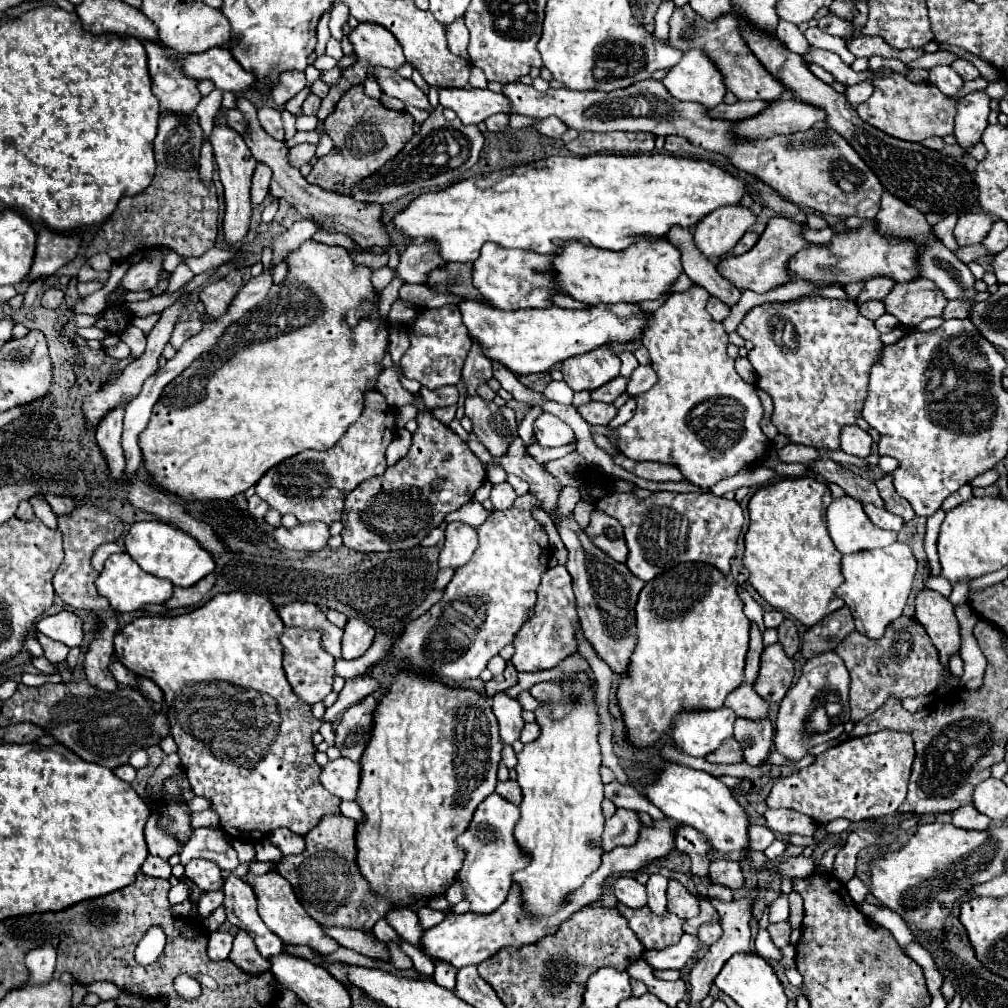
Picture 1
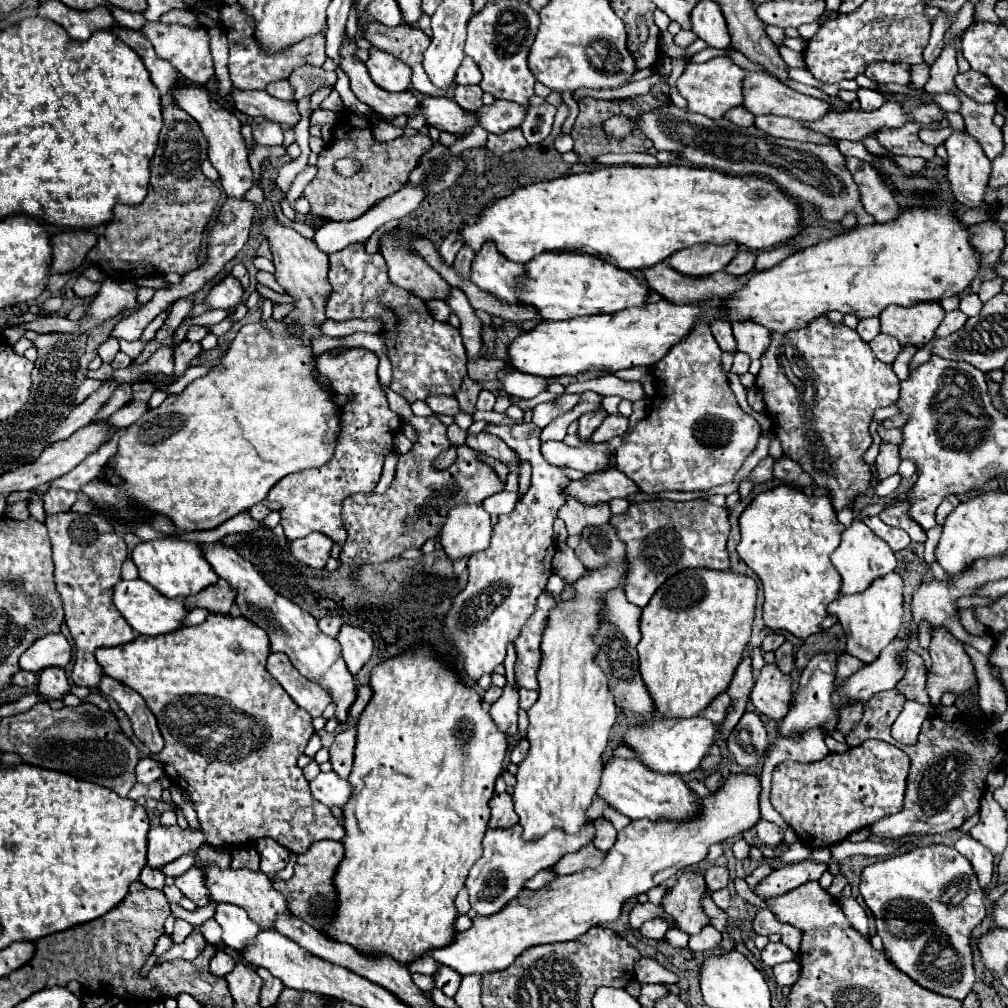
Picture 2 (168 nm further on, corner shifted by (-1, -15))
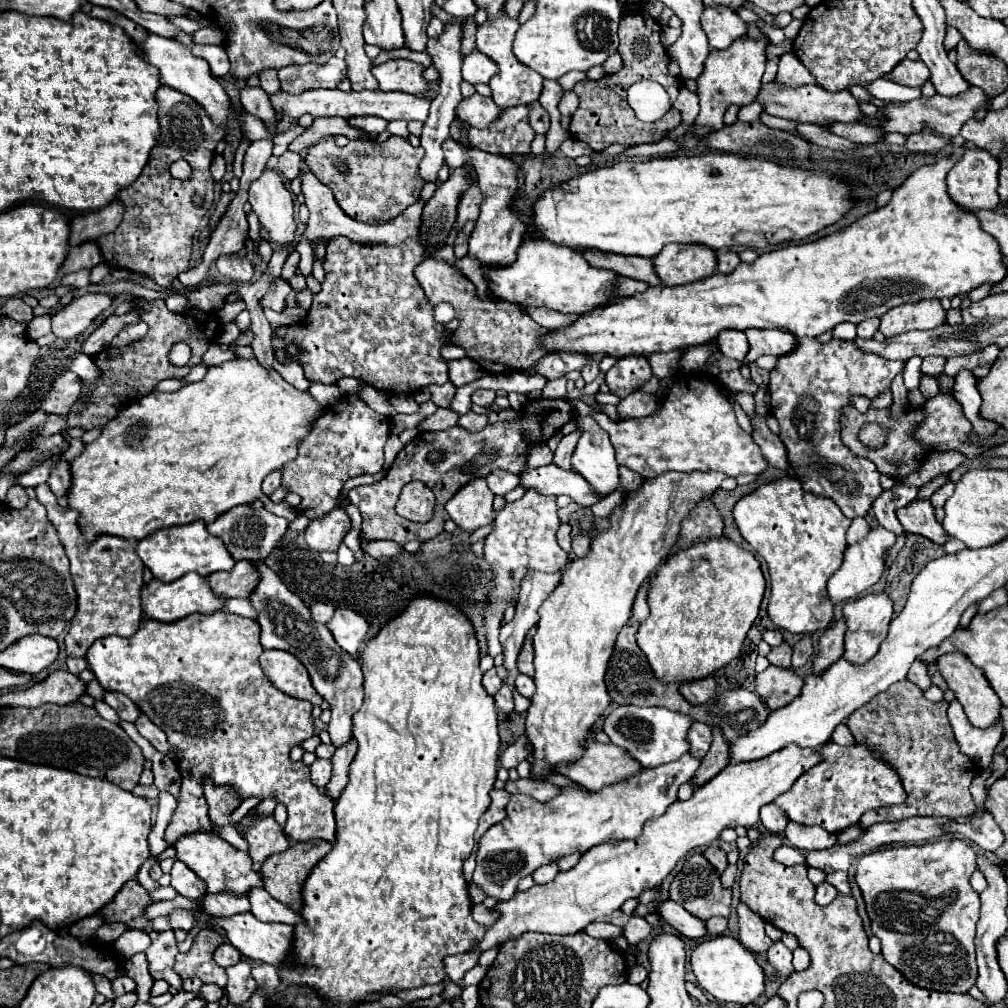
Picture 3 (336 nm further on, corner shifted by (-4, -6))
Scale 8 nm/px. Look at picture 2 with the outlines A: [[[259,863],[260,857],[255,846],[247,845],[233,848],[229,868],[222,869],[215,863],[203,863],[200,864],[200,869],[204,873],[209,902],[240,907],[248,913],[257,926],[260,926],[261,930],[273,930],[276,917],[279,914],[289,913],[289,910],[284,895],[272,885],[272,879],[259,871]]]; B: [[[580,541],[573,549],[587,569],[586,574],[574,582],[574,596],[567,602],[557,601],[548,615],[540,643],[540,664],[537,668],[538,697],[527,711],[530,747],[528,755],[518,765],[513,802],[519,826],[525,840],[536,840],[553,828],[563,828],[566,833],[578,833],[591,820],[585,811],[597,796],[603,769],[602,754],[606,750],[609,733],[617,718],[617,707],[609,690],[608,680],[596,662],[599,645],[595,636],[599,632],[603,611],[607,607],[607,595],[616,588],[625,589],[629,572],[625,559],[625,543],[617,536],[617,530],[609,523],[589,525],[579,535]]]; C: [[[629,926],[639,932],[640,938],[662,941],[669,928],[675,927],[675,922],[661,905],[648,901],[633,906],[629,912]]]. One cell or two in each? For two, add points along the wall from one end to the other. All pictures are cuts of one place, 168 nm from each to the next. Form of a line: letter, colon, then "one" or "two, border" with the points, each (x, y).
A: two, border (230, 867), (247, 867), (258, 871)
B: two, border (624, 558), (615, 563), (605, 563), (593, 567), (587, 571)
C: two, border (669, 927), (661, 918), (655, 917), (646, 920), (636, 930)

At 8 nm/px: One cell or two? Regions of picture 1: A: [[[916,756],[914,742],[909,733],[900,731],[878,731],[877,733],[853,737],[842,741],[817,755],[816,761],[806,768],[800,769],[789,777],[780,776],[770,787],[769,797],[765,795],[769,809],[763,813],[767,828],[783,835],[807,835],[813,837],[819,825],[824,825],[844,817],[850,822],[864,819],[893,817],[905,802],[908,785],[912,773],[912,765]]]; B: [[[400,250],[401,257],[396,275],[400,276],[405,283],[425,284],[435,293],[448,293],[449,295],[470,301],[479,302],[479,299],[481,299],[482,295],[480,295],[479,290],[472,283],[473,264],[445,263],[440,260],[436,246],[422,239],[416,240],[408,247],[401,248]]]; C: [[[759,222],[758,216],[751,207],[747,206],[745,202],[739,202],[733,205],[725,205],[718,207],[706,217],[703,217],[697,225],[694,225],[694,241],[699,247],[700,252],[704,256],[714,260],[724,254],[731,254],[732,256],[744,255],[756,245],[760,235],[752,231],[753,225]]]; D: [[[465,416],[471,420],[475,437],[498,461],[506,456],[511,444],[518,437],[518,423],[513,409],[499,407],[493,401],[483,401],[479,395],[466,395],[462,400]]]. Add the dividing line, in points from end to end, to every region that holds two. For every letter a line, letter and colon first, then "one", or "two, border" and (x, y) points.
A: two, border (769, 809), (779, 807), (793, 808), (798, 812), (806, 814), (818, 825)
B: two, border (445, 263), (433, 268), (424, 278), (424, 283)
C: two, border (751, 231), (748, 231), (734, 245), (731, 253)
D: one

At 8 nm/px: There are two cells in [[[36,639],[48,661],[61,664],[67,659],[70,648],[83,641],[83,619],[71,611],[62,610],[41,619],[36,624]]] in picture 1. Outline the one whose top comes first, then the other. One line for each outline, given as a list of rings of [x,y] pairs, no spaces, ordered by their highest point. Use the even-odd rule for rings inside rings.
[[[59,611],[55,615],[41,619],[36,625],[37,632],[44,633],[70,648],[79,646],[84,638],[83,619],[71,611]]]
[[[36,632],[35,634],[37,642],[43,648],[44,656],[48,661],[61,664],[67,659],[67,653],[69,653],[70,647],[47,637],[44,633]]]

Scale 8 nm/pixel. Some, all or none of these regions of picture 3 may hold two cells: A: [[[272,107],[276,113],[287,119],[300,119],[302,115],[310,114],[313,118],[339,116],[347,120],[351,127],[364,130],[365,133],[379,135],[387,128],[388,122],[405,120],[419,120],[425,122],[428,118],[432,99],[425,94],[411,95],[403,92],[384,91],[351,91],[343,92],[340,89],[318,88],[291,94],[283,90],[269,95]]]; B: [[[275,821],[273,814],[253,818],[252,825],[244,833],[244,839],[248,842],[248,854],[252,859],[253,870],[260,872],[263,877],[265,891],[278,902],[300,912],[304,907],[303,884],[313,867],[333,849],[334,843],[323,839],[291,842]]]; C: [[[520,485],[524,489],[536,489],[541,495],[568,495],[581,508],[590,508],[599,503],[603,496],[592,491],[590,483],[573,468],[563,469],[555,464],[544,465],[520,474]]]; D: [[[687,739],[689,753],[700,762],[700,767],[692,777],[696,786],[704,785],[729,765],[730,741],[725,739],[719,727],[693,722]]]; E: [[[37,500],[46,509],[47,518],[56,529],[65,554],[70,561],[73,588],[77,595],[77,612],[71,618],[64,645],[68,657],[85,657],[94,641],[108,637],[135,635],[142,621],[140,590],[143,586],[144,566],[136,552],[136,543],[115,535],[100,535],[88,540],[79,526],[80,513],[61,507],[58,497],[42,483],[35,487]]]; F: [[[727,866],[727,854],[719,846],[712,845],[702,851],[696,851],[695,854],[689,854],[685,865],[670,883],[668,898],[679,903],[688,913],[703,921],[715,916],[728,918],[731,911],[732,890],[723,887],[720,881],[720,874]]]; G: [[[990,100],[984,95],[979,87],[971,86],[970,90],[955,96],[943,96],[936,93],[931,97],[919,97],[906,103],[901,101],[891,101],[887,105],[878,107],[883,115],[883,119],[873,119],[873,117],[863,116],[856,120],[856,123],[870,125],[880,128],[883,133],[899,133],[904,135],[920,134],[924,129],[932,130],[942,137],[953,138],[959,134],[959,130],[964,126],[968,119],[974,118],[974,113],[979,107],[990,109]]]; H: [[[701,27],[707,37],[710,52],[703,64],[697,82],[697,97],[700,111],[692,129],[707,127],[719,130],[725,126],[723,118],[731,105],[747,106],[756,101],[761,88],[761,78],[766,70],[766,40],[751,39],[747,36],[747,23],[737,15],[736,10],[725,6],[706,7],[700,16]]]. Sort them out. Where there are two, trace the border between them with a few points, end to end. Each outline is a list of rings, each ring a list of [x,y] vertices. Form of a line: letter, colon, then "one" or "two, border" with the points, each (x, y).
A: two, border (346, 119), (356, 115), (374, 114), (388, 121)
B: two, border (291, 842), (285, 850), (271, 854), (262, 863), (260, 872)
C: one
D: two, border (711, 726), (710, 746), (700, 761)
E: one
F: two, border (701, 851), (706, 860), (720, 873)
G: one
H: two, border (746, 36), (743, 35), (736, 38), (725, 48), (710, 50)

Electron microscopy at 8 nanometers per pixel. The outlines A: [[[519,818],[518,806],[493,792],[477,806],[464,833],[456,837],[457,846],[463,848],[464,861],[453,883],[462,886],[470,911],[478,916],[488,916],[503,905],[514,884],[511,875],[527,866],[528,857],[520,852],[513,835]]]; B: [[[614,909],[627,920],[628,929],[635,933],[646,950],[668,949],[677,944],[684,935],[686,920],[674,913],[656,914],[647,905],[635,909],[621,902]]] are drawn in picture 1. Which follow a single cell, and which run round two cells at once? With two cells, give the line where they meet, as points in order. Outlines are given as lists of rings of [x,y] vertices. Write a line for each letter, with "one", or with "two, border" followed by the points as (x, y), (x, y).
A: one
B: one

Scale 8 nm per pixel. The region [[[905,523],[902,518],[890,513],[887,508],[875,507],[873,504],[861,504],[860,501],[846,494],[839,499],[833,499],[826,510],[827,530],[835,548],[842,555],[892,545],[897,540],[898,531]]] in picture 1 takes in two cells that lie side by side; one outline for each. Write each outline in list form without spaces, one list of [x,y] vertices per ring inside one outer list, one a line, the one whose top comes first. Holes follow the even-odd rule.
[[[843,495],[833,499],[826,510],[826,527],[842,555],[892,545],[898,532],[881,529],[868,520],[863,504]]]
[[[863,504],[863,510],[868,520],[872,521],[872,524],[877,525],[877,527],[881,529],[898,532],[906,523],[902,518],[899,518],[898,515],[890,513],[887,508],[875,507],[873,504]]]

